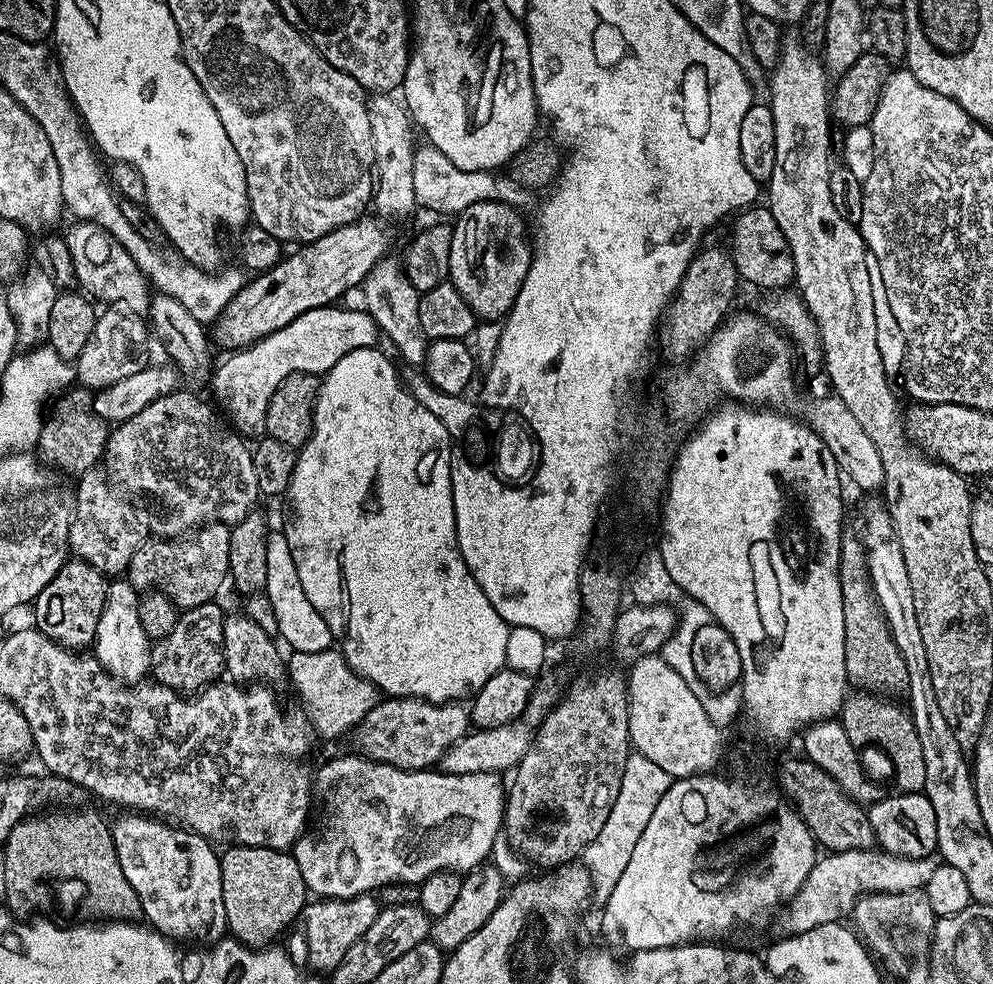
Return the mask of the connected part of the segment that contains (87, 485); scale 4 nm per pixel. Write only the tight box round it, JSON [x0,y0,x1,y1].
[70,390,261,578]

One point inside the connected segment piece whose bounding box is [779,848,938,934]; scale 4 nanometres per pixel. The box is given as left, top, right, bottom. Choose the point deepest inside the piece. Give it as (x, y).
(838, 879)

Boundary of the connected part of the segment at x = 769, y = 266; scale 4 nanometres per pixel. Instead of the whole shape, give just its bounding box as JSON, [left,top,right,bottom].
[730,206,796,289]

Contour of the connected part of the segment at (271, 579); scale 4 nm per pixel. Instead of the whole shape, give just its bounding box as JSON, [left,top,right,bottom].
[263,530,333,652]

